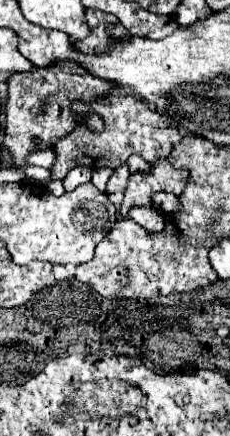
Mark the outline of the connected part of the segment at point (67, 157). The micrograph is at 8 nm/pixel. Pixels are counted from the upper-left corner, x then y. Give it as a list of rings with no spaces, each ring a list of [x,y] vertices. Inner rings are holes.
[[[105,95],[95,99],[93,103],[83,103],[83,101],[73,101],[71,109],[75,115],[85,117],[89,113],[95,113],[103,119],[105,129],[103,133],[93,133],[87,125],[85,119],[75,127],[73,133],[61,137],[59,141],[53,143],[53,151],[55,151],[55,163],[49,169],[51,171],[51,179],[63,179],[67,175],[69,169],[73,167],[89,167],[89,169],[99,169],[99,167],[109,167],[109,169],[117,169],[119,165],[123,165],[127,161],[129,155],[139,153],[145,161],[155,163],[161,157],[167,157],[171,153],[171,149],[181,141],[181,133],[177,127],[167,127],[165,129],[165,121],[161,121],[161,115],[156,111],[152,111],[141,101],[135,99],[133,95]]]

